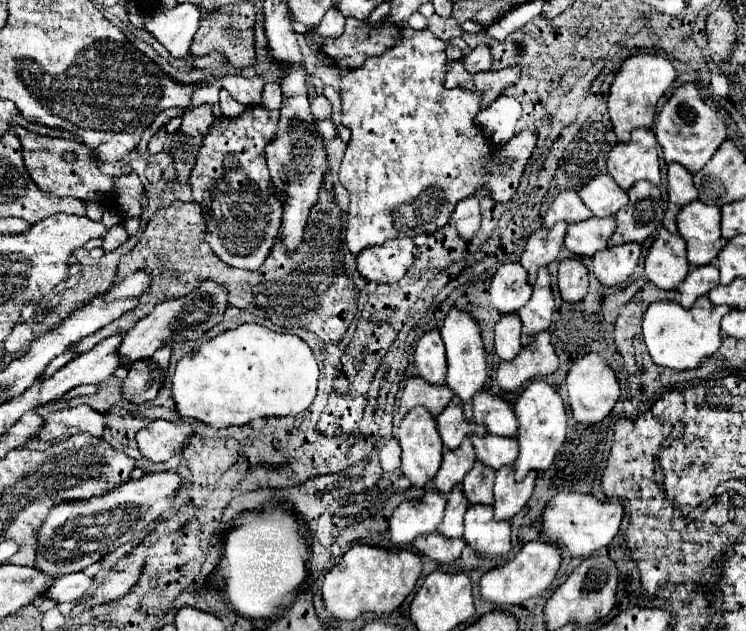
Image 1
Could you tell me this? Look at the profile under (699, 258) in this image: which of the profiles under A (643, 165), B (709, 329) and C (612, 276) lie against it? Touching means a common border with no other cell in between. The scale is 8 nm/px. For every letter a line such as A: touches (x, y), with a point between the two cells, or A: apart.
A: apart
B: apart
C: apart

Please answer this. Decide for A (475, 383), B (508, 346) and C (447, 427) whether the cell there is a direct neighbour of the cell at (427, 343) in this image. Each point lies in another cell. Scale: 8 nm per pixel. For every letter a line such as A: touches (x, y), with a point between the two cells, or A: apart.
A: touches (445, 354)
B: apart
C: apart

